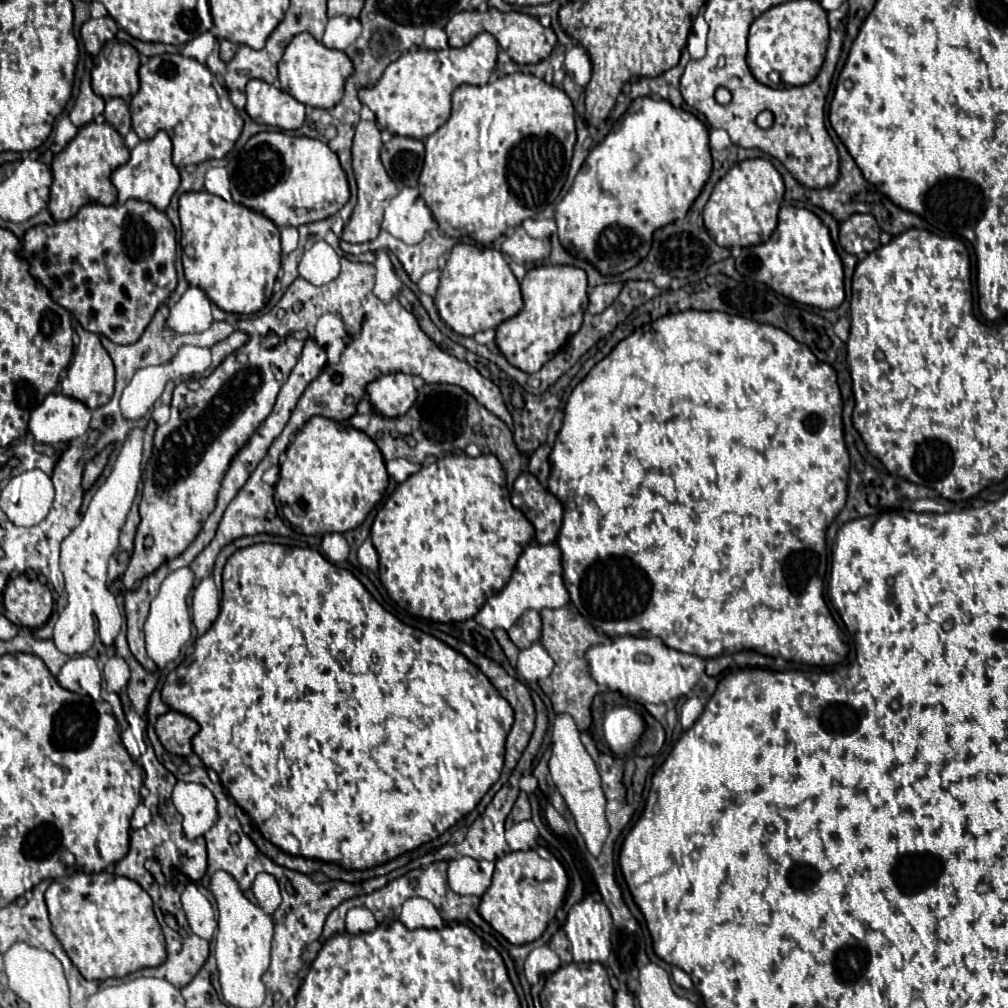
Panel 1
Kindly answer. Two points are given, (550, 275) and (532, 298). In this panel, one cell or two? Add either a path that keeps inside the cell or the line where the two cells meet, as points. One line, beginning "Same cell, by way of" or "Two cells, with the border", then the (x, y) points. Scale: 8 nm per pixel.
Same cell, by way of (540, 285)

